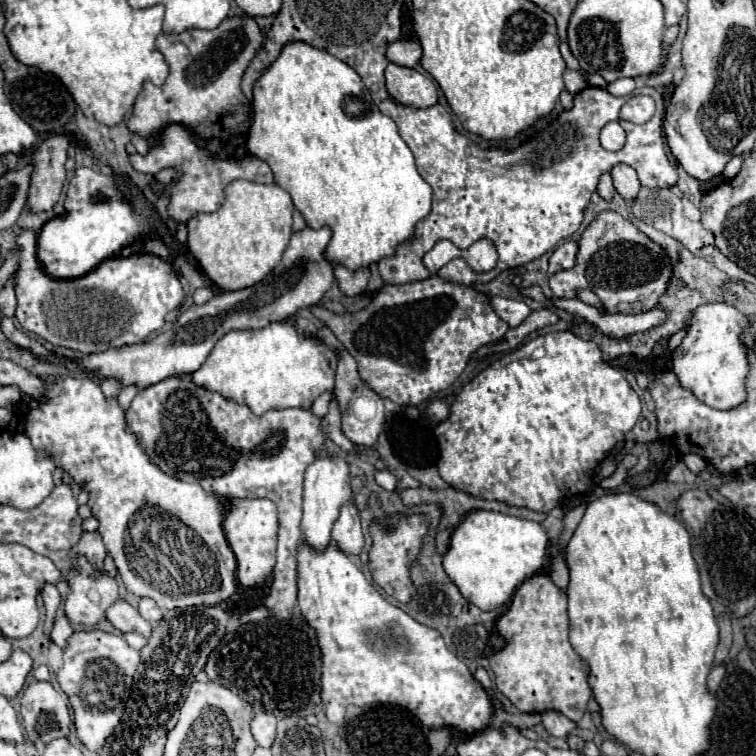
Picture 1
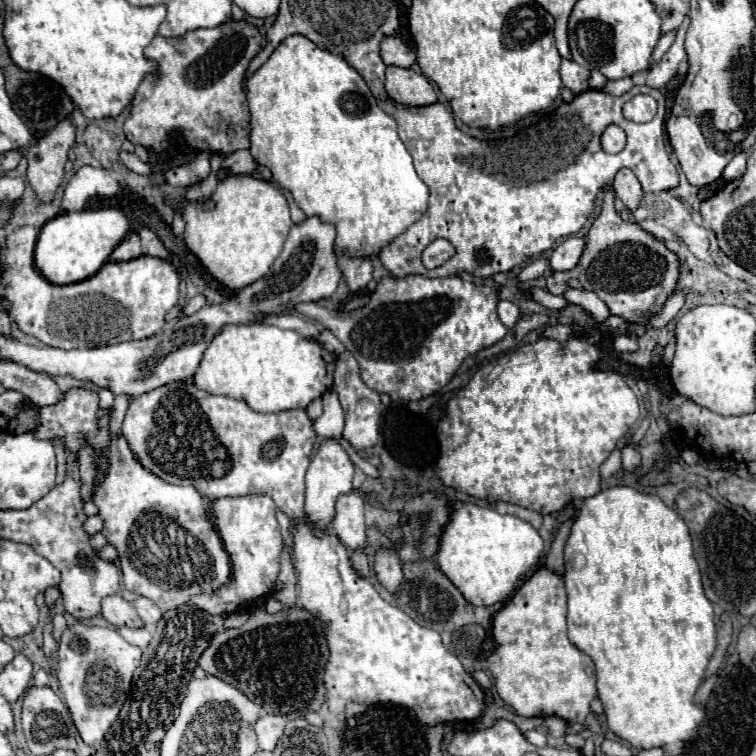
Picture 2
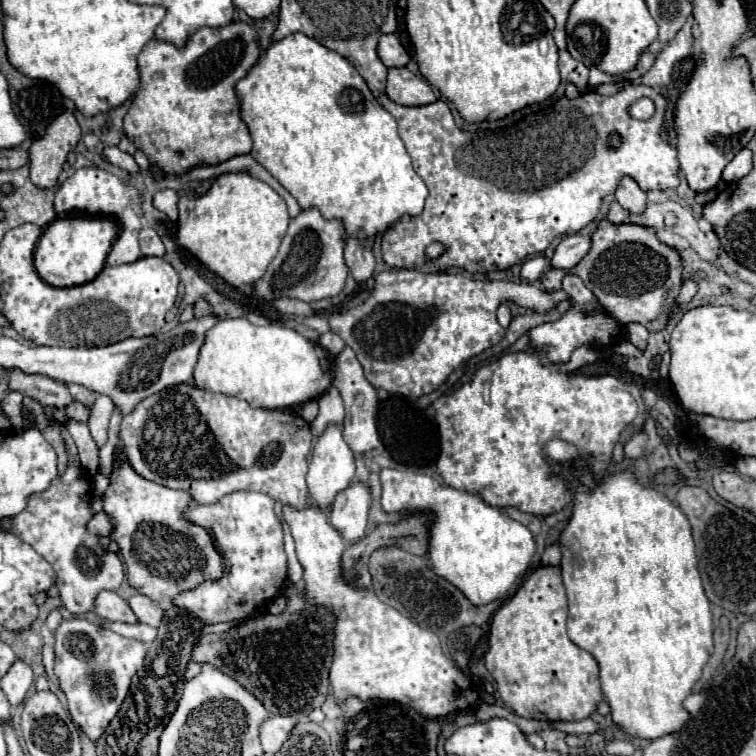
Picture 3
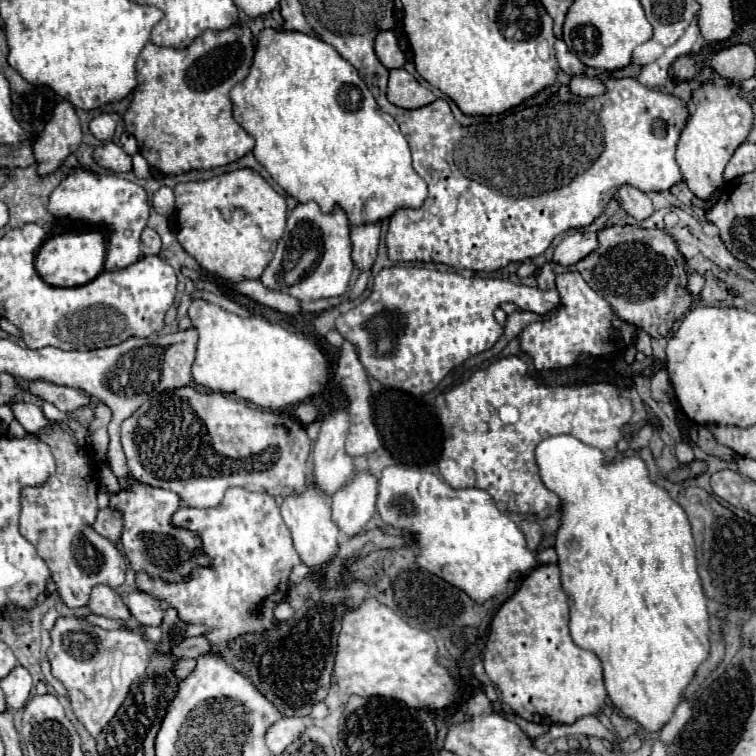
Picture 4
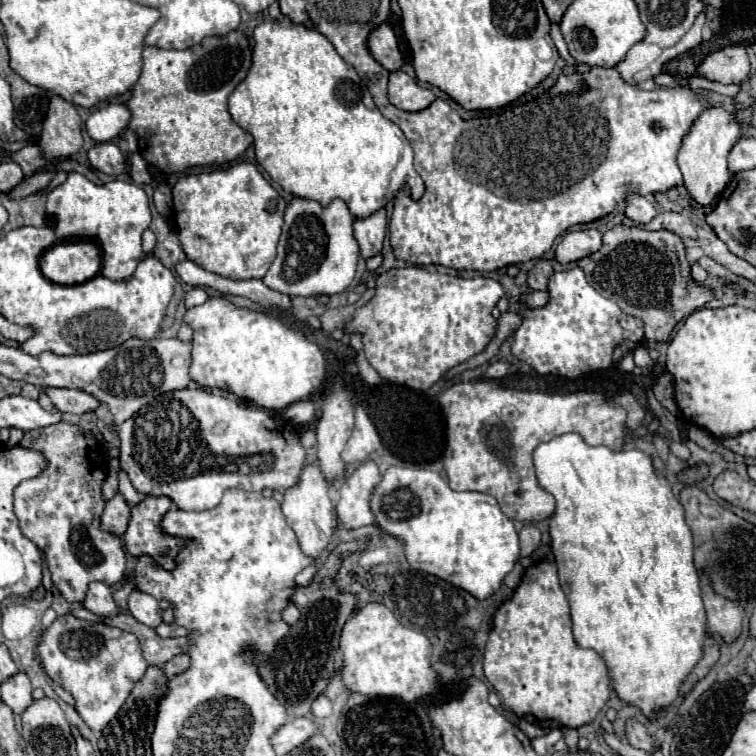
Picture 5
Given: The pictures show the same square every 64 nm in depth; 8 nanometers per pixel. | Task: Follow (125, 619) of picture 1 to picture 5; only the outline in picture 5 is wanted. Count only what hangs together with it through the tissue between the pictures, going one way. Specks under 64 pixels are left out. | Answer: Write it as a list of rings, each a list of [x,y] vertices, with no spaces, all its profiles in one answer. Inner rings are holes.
[[[92,582],[90,584],[86,600],[84,600],[84,608],[94,612],[94,614],[98,614],[98,616],[106,616],[106,618],[112,618],[112,616],[118,616],[118,614],[124,612],[114,602],[112,592],[110,592],[110,588],[104,582]]]

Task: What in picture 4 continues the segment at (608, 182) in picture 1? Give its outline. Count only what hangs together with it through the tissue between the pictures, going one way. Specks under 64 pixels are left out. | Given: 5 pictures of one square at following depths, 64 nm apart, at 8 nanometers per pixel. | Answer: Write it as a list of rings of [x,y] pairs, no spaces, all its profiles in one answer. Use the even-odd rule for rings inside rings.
[[[610,226],[598,232],[598,248],[590,252],[584,260],[574,264],[568,270],[578,270],[586,284],[598,294],[612,304],[616,316],[620,320],[626,320],[644,332],[648,332],[652,338],[666,336],[672,328],[672,324],[690,308],[690,304],[696,300],[688,294],[684,288],[686,284],[686,268],[684,268],[684,258],[680,250],[674,244],[674,238],[664,232],[664,230],[646,230],[640,226]],[[554,262],[544,264],[544,266],[540,268],[540,272],[536,274],[538,288],[542,288],[542,290],[552,290],[552,288],[556,288],[554,278],[556,278],[558,274],[562,274],[562,272],[564,272],[564,268],[562,268],[560,264],[554,264]]]

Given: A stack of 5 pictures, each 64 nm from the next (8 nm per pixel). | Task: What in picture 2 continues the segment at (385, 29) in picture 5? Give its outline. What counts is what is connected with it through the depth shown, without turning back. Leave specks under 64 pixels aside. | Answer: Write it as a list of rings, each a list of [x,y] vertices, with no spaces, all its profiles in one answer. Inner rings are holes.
[[[388,36],[382,40],[382,60],[384,64],[410,68],[416,62],[416,52],[408,48],[398,36]]]

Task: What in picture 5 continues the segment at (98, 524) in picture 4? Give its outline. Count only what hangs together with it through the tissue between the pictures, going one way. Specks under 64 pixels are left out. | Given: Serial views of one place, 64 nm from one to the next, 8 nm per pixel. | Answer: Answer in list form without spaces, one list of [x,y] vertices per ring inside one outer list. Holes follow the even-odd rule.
[[[116,492],[116,496],[104,506],[102,518],[100,518],[100,528],[104,528],[104,532],[110,532],[114,536],[120,538],[120,534],[126,532],[126,524],[130,518],[130,510],[126,504],[120,504],[120,492]]]

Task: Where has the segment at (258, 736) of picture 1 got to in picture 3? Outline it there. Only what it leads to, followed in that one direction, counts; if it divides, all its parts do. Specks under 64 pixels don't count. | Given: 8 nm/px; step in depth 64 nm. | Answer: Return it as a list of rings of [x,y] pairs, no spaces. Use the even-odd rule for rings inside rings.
[[[270,716],[268,720],[264,720],[264,724],[260,724],[260,742],[264,752],[276,754],[290,736],[294,724],[296,720],[292,720],[290,716]]]

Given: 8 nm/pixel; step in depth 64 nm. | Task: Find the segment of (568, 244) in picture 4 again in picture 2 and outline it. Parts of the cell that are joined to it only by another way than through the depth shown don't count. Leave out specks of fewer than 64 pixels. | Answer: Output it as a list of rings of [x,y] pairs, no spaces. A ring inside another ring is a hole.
[[[570,236],[566,238],[550,256],[550,268],[554,272],[558,270],[572,270],[580,256],[582,256],[582,250],[584,250],[584,238],[576,238],[576,236]]]

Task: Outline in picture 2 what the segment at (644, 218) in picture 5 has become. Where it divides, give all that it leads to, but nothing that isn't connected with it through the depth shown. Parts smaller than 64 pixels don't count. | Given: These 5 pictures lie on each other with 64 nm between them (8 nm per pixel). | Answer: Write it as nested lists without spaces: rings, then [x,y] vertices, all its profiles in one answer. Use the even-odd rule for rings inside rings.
[[[620,168],[620,172],[616,172],[616,176],[614,176],[612,186],[614,186],[616,196],[626,204],[626,208],[630,208],[630,210],[638,208],[640,198],[642,198],[642,188],[632,170]]]

